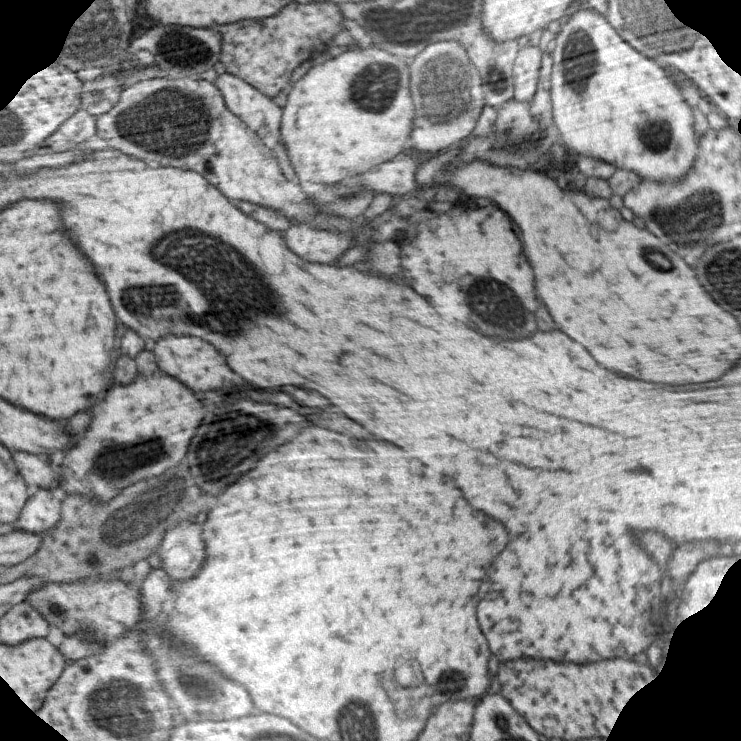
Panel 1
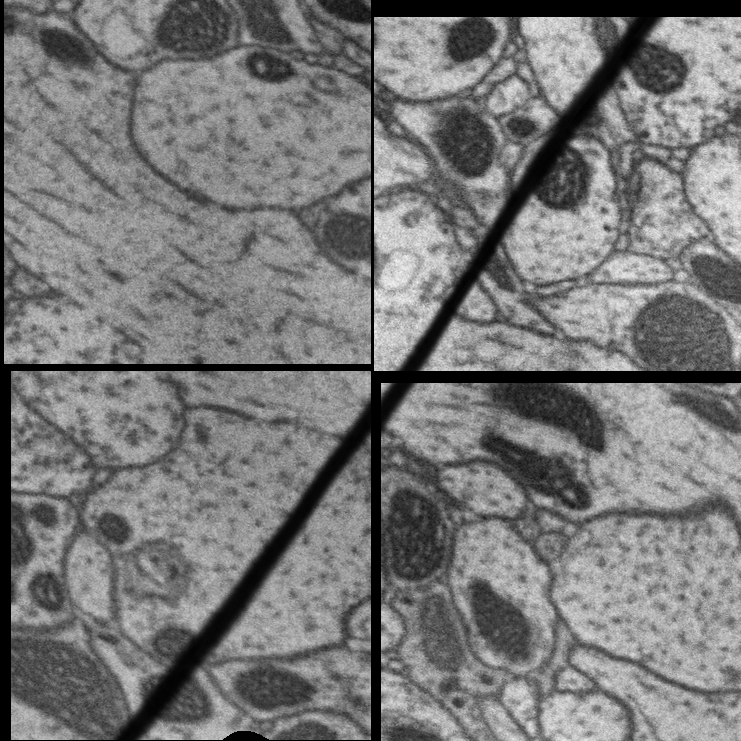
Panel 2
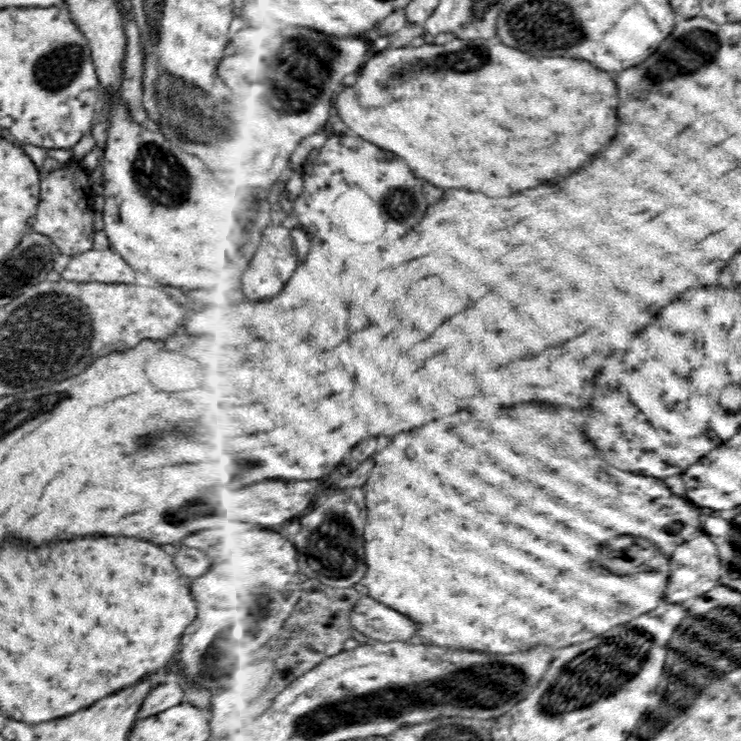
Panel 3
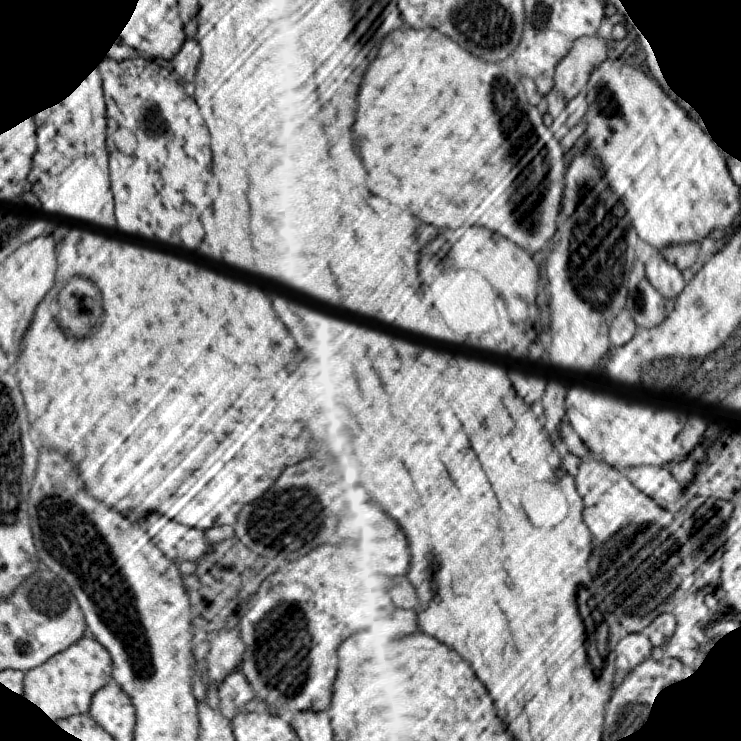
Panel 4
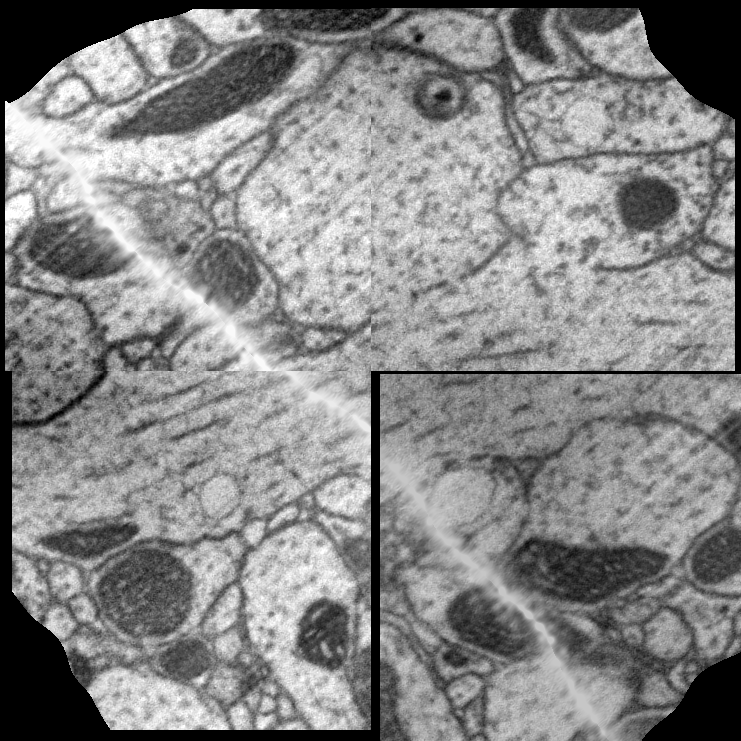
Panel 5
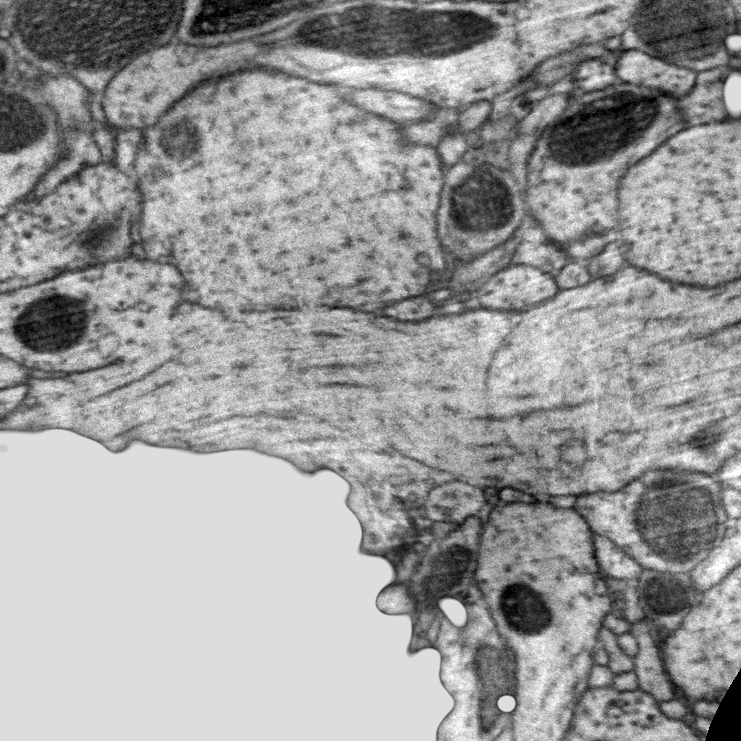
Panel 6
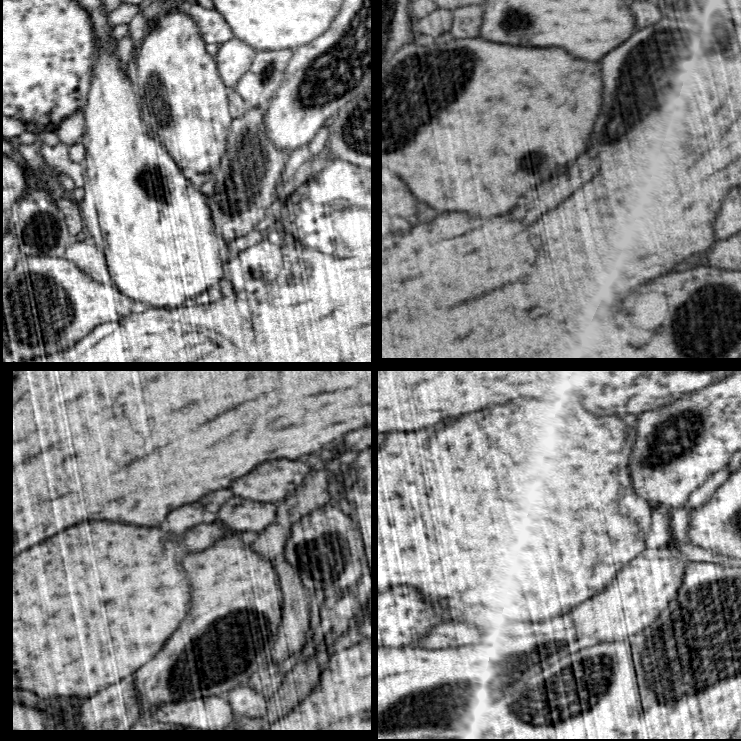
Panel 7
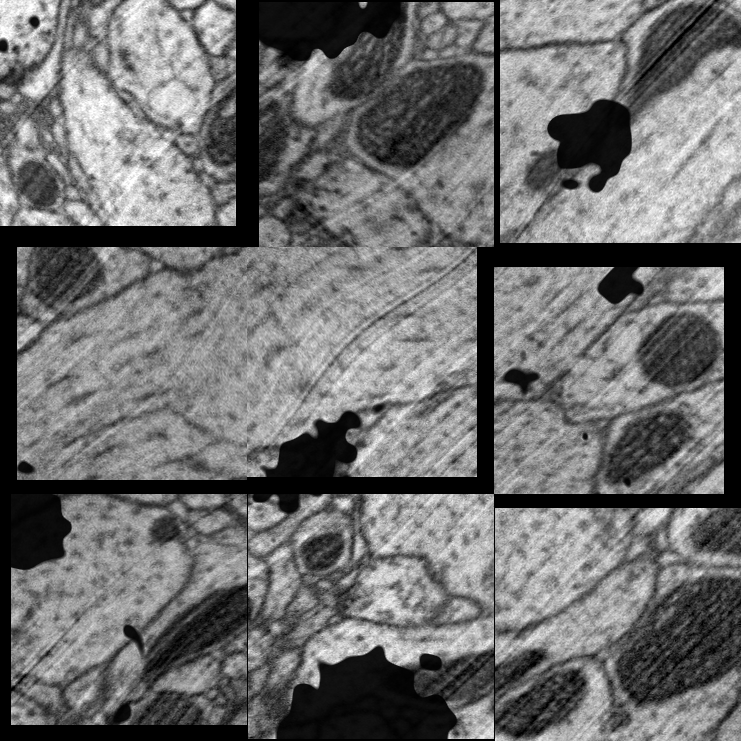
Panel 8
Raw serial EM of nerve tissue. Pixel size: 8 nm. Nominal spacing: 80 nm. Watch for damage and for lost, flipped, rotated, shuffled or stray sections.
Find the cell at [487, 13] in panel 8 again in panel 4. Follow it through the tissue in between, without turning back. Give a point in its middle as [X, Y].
[585, 53]

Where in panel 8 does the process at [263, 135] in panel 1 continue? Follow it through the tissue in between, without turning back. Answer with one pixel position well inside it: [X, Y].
[80, 212]

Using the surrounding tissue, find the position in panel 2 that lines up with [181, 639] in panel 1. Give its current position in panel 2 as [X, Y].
[314, 672]

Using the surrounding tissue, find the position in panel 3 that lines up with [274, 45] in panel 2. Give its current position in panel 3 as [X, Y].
[467, 39]

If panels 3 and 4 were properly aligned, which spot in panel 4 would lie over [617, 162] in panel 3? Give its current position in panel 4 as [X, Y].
[328, 98]

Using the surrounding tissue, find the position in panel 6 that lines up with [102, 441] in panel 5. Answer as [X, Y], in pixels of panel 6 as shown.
[658, 339]

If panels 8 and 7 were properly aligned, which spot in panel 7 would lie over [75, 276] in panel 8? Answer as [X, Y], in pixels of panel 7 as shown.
[39, 312]

